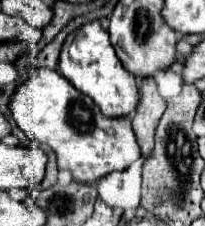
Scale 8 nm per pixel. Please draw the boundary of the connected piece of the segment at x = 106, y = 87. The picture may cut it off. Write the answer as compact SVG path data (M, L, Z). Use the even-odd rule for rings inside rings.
M99 21L83 25L65 39L59 57L59 71L77 91L91 97L105 117L131 117L139 105L141 95L135 77L125 73L125 67L117 61L115 49L109 43L109 33L99 25Z

